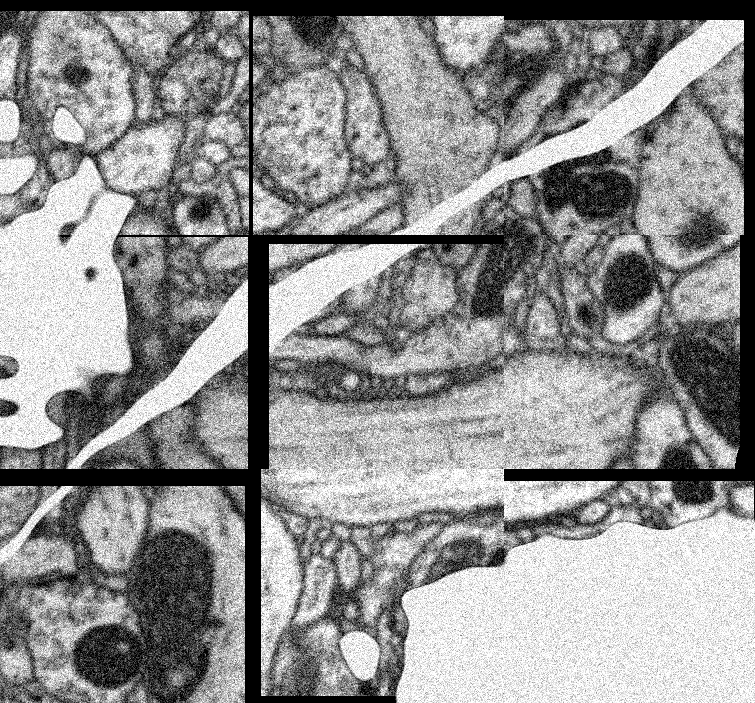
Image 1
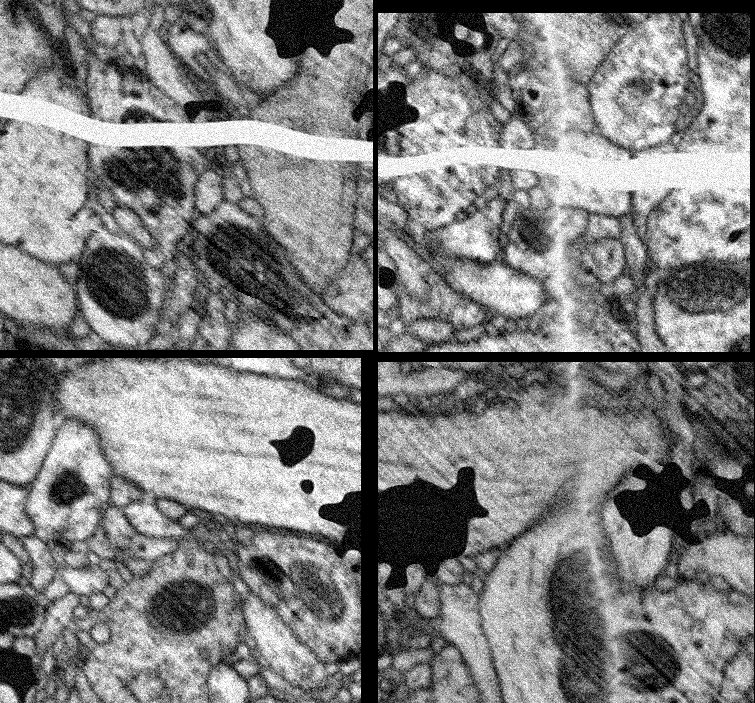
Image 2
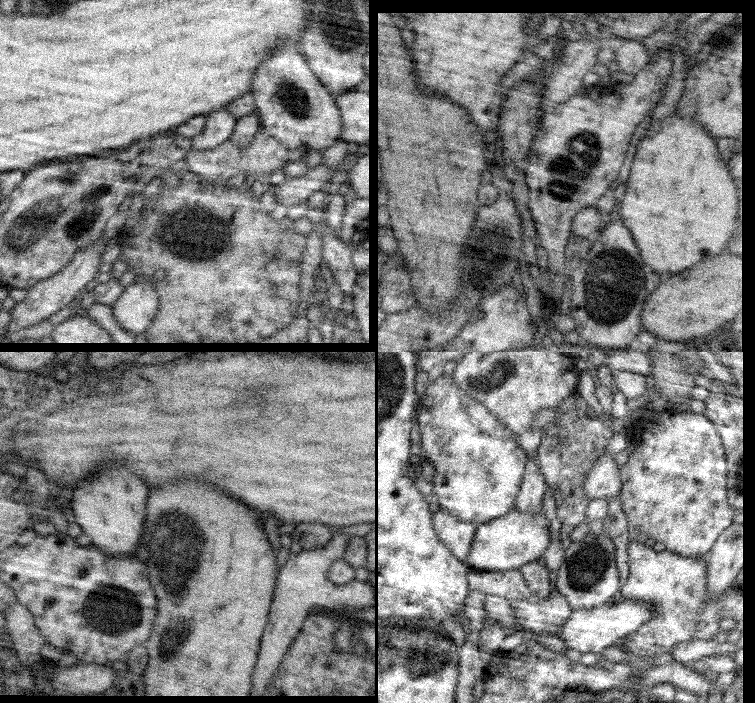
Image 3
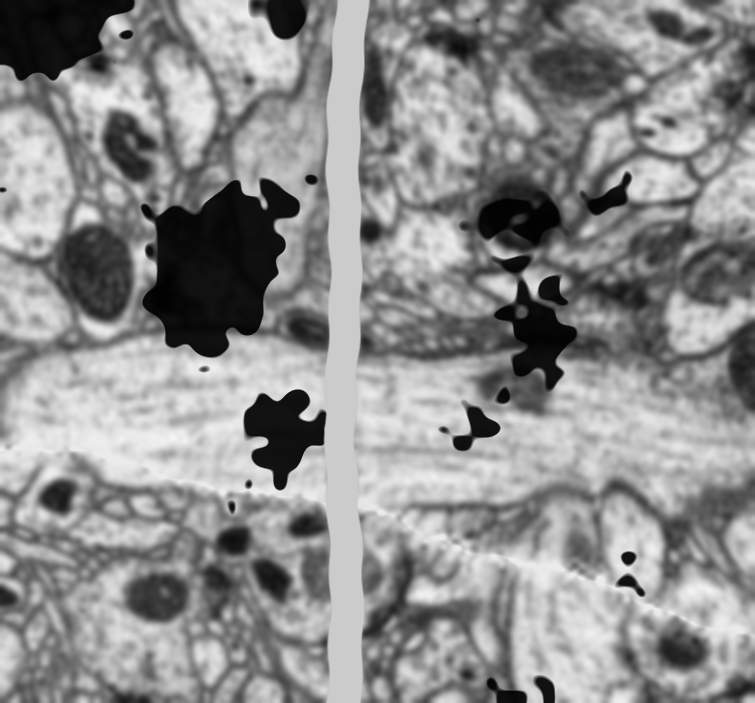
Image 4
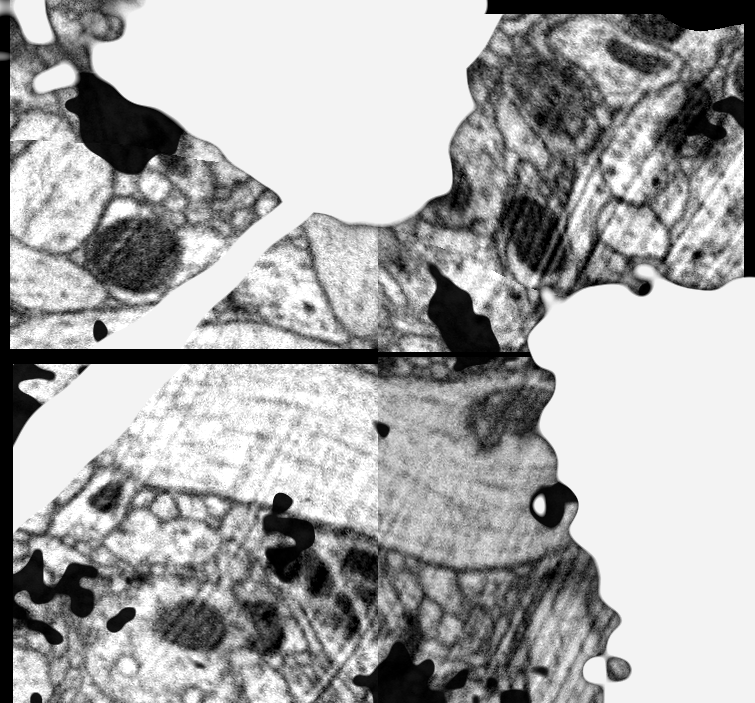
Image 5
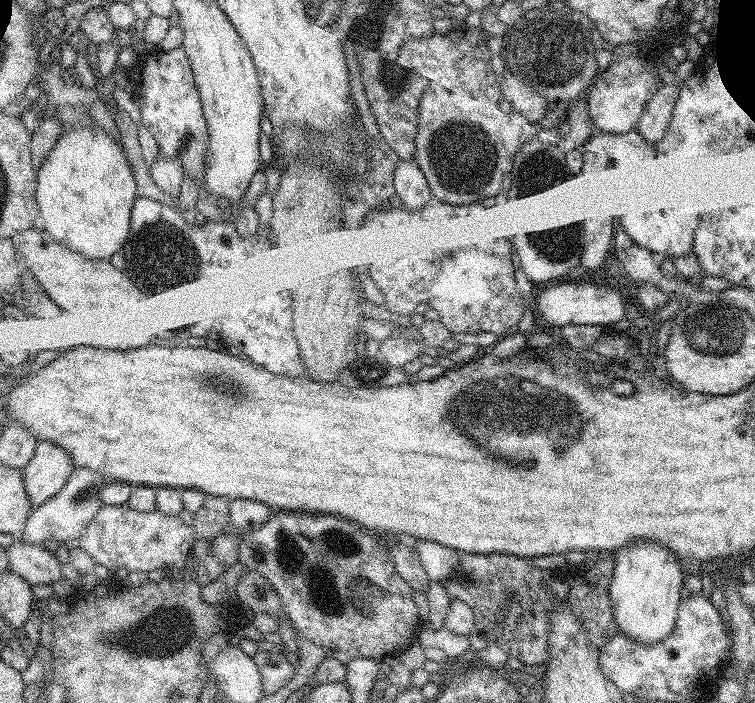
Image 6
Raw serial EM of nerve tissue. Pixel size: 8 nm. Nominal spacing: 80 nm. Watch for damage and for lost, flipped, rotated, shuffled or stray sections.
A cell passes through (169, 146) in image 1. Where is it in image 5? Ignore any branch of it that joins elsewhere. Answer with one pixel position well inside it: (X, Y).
(634, 231)

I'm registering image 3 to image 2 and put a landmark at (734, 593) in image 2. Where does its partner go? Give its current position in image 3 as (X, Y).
(15, 545)

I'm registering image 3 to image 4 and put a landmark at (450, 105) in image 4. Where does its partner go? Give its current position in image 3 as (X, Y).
(654, 470)

